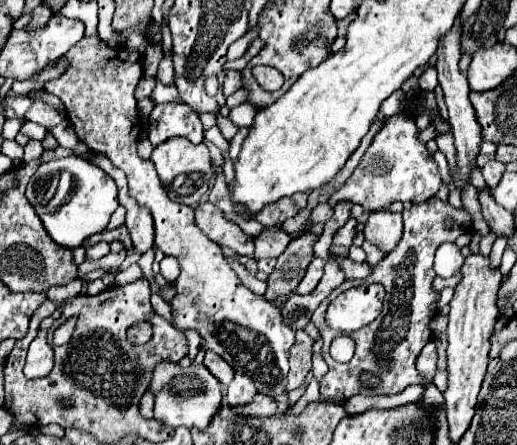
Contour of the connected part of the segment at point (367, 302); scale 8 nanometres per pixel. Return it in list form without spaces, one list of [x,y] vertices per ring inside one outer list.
[[[380,284],[354,286],[330,302],[326,310],[326,324],[328,328],[340,334],[360,330],[382,312],[382,304],[384,286]]]

